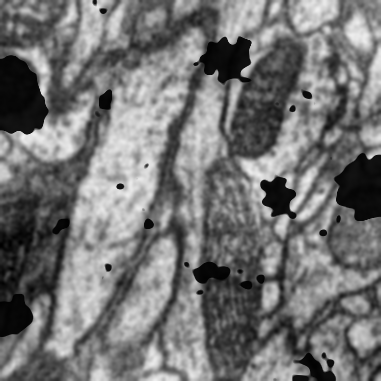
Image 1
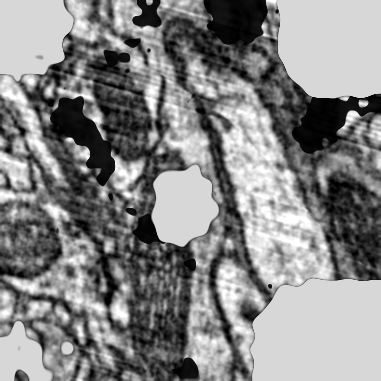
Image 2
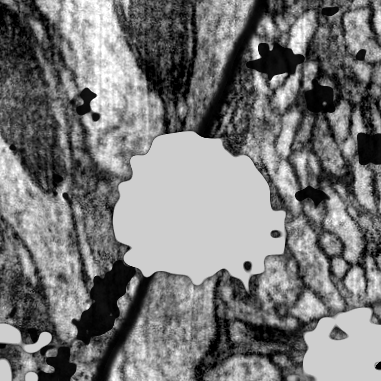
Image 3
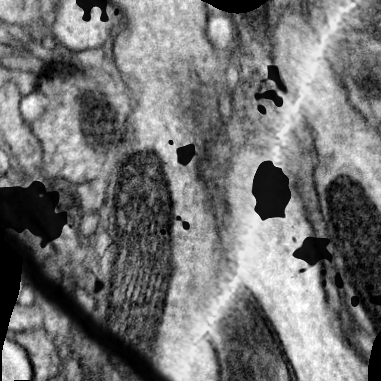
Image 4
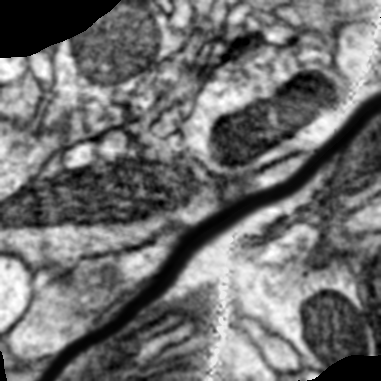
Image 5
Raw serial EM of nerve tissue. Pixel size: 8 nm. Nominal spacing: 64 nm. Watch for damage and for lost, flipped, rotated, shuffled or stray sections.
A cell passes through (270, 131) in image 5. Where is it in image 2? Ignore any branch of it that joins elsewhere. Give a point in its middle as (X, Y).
(107, 108)

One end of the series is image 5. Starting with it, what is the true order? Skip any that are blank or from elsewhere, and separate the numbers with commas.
5, 1, 2, 4, 3

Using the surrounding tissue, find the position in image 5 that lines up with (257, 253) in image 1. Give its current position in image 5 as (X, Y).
(120, 159)

